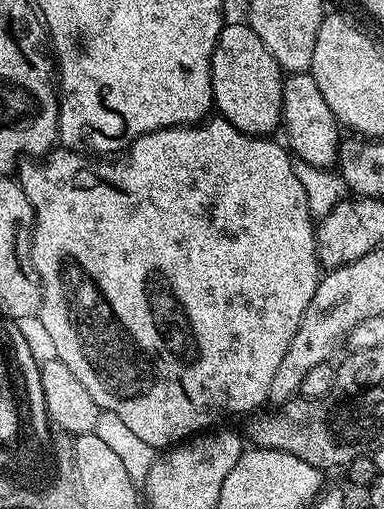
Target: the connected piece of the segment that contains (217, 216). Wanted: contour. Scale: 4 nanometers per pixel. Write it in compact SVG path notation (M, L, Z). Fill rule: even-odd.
M211 117L211 118L208 118L208 119L207 119L207 120L206 120L206 121L204 121L204 122L201 122L201 123L196 123L196 124L194 124L194 125L188 125L188 126L185 126L185 127L163 127L163 128L161 128L161 130L159 130L159 131L150 131L150 132L149 132L149 133L145 133L145 134L144 134L144 135L142 135L142 136L141 136L141 137L137 137L137 138L136 138L136 139L135 139L135 140L133 140L133 142L131 142L131 145L130 145L130 147L128 147L128 148L126 148L126 150L124 150L124 151L123 151L123 152L122 152L122 154L120 154L120 155L119 155L119 156L118 156L118 157L88 157L88 156L87 156L87 155L86 155L86 154L83 154L83 153L80 153L80 152L77 152L77 151L72 151L72 150L70 150L70 149L55 149L55 150L52 150L52 151L51 151L51 152L50 152L50 154L48 154L48 155L47 155L47 156L46 156L46 157L43 157L43 158L40 158L40 159L39 159L39 160L38 160L38 161L23 161L23 162L20 162L20 163L19 163L19 164L18 164L18 167L17 167L17 182L18 182L18 184L19 184L19 188L20 188L20 189L21 189L21 190L22 190L22 191L23 191L23 192L24 192L24 193L25 193L25 197L29 197L29 201L30 201L30 202L31 202L31 204L32 204L32 205L33 205L33 209L34 209L34 210L35 210L35 229L34 229L34 231L32 231L32 233L31 233L31 256L32 256L32 257L33 257L33 265L34 265L34 266L35 266L35 268L36 268L36 269L37 269L37 277L38 277L38 278L39 278L39 280L40 280L40 281L41 281L41 289L42 289L42 290L43 290L43 300L42 300L42 301L41 301L41 305L40 305L40 306L39 306L39 314L38 314L38 317L39 317L39 319L40 319L40 321L42 321L42 322L43 322L43 323L44 323L44 325L45 325L45 333L46 333L46 334L47 334L47 337L48 337L48 340L49 340L49 347L50 347L50 350L51 350L51 351L52 351L52 352L53 352L53 355L54 355L54 358L57 358L57 359L60 359L60 361L61 361L61 362L62 362L62 363L64 363L64 364L65 364L65 365L69 365L69 373L73 373L73 377L77 377L77 381L81 381L81 385L85 385L85 389L89 389L89 397L93 397L93 401L94 401L94 402L95 402L95 404L96 404L96 405L97 405L97 406L98 406L98 407L99 407L99 410L100 410L100 411L108 411L108 412L109 412L109 413L117 413L117 417L121 417L121 421L122 421L122 423L124 423L124 425L125 425L125 426L127 426L127 428L128 428L128 429L130 429L130 431L131 431L131 432L133 432L133 433L134 433L134 435L135 435L135 436L137 436L137 437L141 437L141 441L145 441L145 445L146 445L146 446L147 446L147 448L148 448L148 449L155 449L155 447L159 447L159 448L158 448L158 449L166 449L166 448L168 448L168 447L170 447L170 446L172 446L172 445L174 445L174 444L176 444L176 443L178 443L178 442L180 442L180 441L186 441L186 440L188 440L188 439L190 439L190 438L191 438L191 436L192 436L192 435L198 435L198 434L200 434L200 433L203 433L203 432L206 432L206 431L207 431L207 430L208 430L208 429L211 429L211 428L214 428L214 427L215 427L215 426L216 426L216 424L218 424L218 423L215 423L215 422L217 422L217 421L218 421L218 419L219 419L219 418L221 418L221 417L222 417L222 415L239 415L239 414L241 414L241 413L242 413L242 411L251 411L251 410L252 410L252 411L251 411L251 412L254 412L254 411L255 411L255 410L256 410L256 409L259 409L259 408L255 408L255 409L254 409L254 407L259 407L259 406L261 406L261 405L262 405L262 403L263 403L263 402L265 402L265 401L266 401L266 402L268 402L268 399L269 399L269 396L270 396L270 393L271 393L271 386L272 386L272 385L273 385L273 377L274 377L274 376L275 376L275 374L276 374L276 373L277 373L277 369L278 369L278 368L279 368L279 366L280 366L280 365L281 365L281 361L282 361L282 360L283 360L283 358L284 358L284 357L285 357L285 353L286 353L286 352L287 352L287 350L288 350L288 349L289 349L289 345L290 345L290 344L291 344L291 342L292 342L292 341L293 341L293 337L294 337L294 336L295 336L295 334L296 334L296 333L297 333L297 329L298 329L298 328L299 328L299 326L300 326L300 325L301 325L301 317L302 317L302 316L303 316L303 314L304 314L304 313L305 313L305 309L309 309L309 301L313 301L313 297L314 297L314 296L315 296L315 290L316 290L316 289L317 289L317 285L318 285L318 284L319 284L319 280L320 280L320 278L321 278L321 264L320 264L320 261L319 261L319 252L318 252L318 250L317 250L317 244L316 244L316 241L315 241L315 232L316 232L316 230L317 230L317 227L316 227L316 224L315 224L315 223L314 223L314 222L313 222L313 216L312 216L312 214L311 214L311 211L310 211L310 207L309 207L309 201L307 201L307 200L306 200L306 195L305 195L305 189L303 189L303 188L302 188L302 185L301 185L301 183L300 183L300 181L297 181L297 176L296 176L296 174L295 174L295 173L293 173L293 163L292 163L292 160L293 160L293 159L292 159L292 156L291 156L291 155L290 155L290 154L289 154L289 151L288 151L288 148L287 148L287 147L286 147L286 146L284 146L284 144L283 144L283 143L282 143L282 142L279 142L279 143L280 143L280 144L279 144L279 143L274 143L274 141L273 141L273 140L274 140L274 138L271 138L271 137L264 137L264 136L261 136L261 135L246 135L246 134L245 134L245 132L244 132L244 131L239 131L239 130L238 130L238 129L237 129L237 128L235 128L235 126L234 126L234 125L232 125L232 123L231 123L231 122L229 122L229 121L228 121L228 120L227 120L227 119L224 119L224 118L222 118L222 117Z

